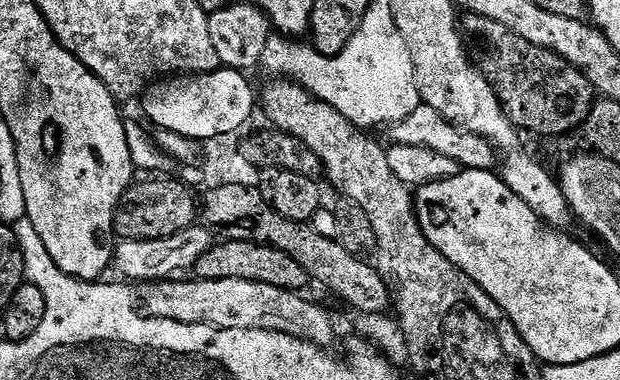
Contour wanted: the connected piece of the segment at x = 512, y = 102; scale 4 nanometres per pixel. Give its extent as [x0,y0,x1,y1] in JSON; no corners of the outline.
[479,43,594,137]

